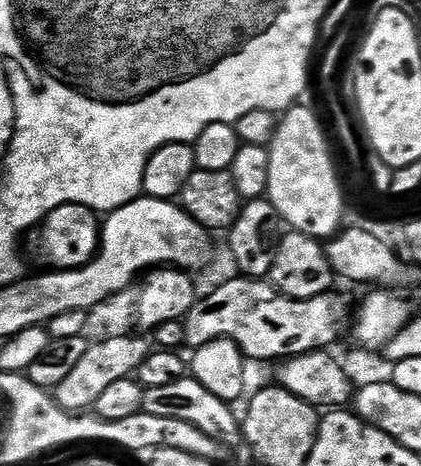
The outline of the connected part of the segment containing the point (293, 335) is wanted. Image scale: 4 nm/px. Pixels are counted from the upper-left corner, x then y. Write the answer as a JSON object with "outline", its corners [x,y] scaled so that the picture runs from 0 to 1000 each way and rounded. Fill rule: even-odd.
{"outline":[[[568,592],[527,614],[518,627],[506,627],[504,633],[461,650],[456,667],[432,691],[437,725],[456,747],[499,738],[520,725],[544,725],[577,755],[582,770],[610,768],[618,777],[637,777],[644,768],[656,768],[653,773],[703,768],[741,751],[779,751],[824,708],[829,715],[841,691],[841,657],[827,650],[822,633],[798,629],[781,627],[727,644],[708,644],[667,631],[644,603]]]}

